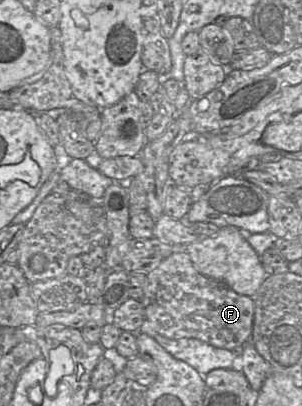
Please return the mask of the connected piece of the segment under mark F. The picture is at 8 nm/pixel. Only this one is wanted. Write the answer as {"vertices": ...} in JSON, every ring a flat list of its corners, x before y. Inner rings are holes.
{"vertices":[[175,252,146,274,141,300,146,319,153,330,169,339,196,338,212,346,239,351,251,339,254,317,253,298,233,291,227,285,199,273,186,252]]}

